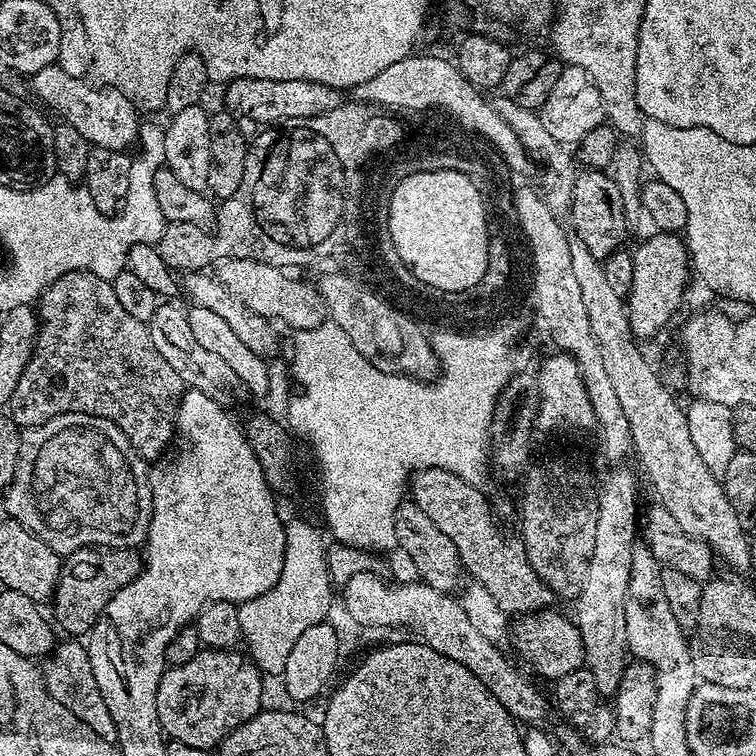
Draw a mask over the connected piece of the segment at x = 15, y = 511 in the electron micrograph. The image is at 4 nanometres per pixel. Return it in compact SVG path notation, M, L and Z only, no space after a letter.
M67 412L50 418L50 422L42 422L33 428L21 431L22 450L18 450L18 470L14 470L14 478L11 486L3 493L4 508L9 517L17 520L26 530L30 530L46 546L50 546L55 552L67 554L77 552L79 548L136 548L143 545L148 539L148 527L152 517L152 488L148 484L150 471L149 461L136 452L135 446L130 442L126 434L114 422L110 422L101 416L91 416L81 412Z

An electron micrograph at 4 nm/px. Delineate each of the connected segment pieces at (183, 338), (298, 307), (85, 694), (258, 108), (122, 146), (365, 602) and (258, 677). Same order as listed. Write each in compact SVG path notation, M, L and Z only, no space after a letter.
M157 303L154 318L147 321L147 326L158 354L162 354L166 362L170 362L171 368L178 373L178 378L182 378L182 382L188 388L202 390L202 394L207 396L225 398L224 396L230 395L235 388L241 387L236 372L230 370L230 366L226 366L225 360L218 358L218 354L214 354L211 350L206 350L194 339L188 313L183 307L180 309L176 304Z
M221 260L218 265L218 278L232 293L248 307L252 308L259 316L268 317L269 321L281 320L289 324L292 330L314 328L322 326L329 319L328 307L322 298L319 287L315 283L307 284L304 280L295 280L295 275L289 274L283 268L275 268L257 260Z
M65 639L65 644L57 643L50 655L42 664L42 683L44 688L74 718L78 718L94 734L98 734L103 740L115 741L116 723L110 718L110 710L106 710L106 698L102 698L102 690L98 690L98 681L94 679L94 666L90 666L87 647L79 639Z
M238 78L227 81L224 100L227 111L237 117L252 118L260 126L281 124L290 118L310 118L326 114L342 103L341 89L309 80L271 80L270 78Z
M57 63L38 70L30 77L30 84L41 100L39 103L57 112L63 123L74 126L74 130L78 130L78 134L82 134L89 145L128 152L137 143L142 116L130 98L122 94L122 90L101 86L83 76L66 74L66 70L62 70Z
M372 572L354 574L354 578L350 578L342 585L342 592L344 592L344 608L348 611L349 618L354 623L361 624L361 629L403 628L410 632L411 630L417 632L420 635L417 637L423 643L429 644L434 650L438 650L438 654L450 658L450 662L458 662L462 666L466 666L466 670L470 670L470 674L474 674L474 678L478 678L478 682L482 682L482 686L486 686L486 690L490 690L490 694L494 694L494 698L498 698L498 702L502 702L502 706L511 714L513 720L524 726L536 726L544 722L540 720L547 718L548 708L550 712L549 701L547 704L543 694L504 657L505 653L501 649L495 648L471 624L470 618L466 618L466 613L462 611L460 601L455 595L434 590L430 585L423 582L415 584L389 582Z
M202 650L190 662L177 668L169 667L158 682L158 722L168 740L186 742L186 746L215 749L238 726L254 718L262 710L264 680L252 657L240 650Z

